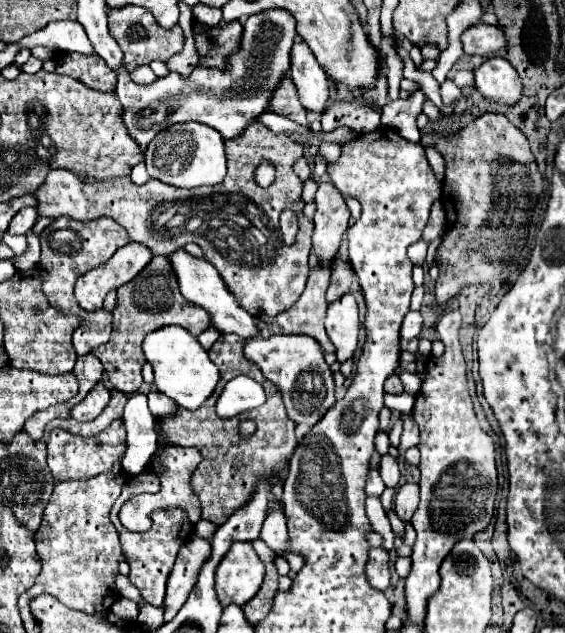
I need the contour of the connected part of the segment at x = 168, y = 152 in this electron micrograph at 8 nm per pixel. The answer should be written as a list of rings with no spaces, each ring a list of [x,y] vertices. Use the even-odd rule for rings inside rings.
[[[183,122],[161,130],[145,150],[145,166],[149,168],[151,178],[157,178],[165,184],[177,188],[195,188],[195,186],[213,186],[223,182],[227,172],[225,158],[225,140],[223,136],[199,122]]]

